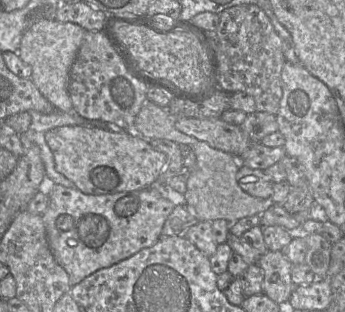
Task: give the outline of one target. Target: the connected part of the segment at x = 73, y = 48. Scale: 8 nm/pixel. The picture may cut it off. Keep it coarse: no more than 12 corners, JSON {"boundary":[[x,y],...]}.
{"boundary":[[39,18],[18,55],[55,110],[74,112],[69,73],[86,30]]}

